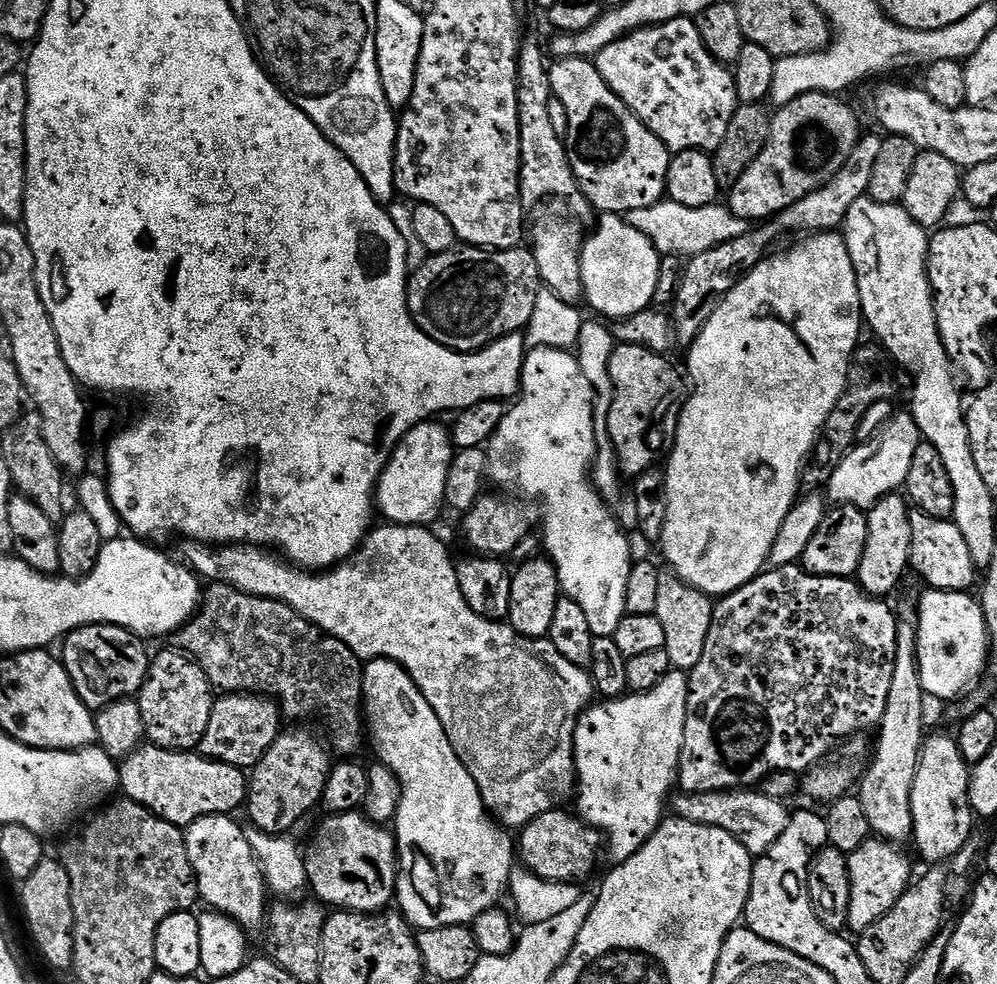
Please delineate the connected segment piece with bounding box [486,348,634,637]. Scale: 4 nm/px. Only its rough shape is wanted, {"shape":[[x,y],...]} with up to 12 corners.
{"shape":[[562,348],[524,357],[487,479],[544,500],[544,548],[593,637],[634,557],[592,483],[592,387]]}

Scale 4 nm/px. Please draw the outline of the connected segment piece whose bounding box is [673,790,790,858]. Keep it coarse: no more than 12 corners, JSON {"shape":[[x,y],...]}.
{"shape":[[758,790],[680,794],[673,813],[759,858],[790,812]]}

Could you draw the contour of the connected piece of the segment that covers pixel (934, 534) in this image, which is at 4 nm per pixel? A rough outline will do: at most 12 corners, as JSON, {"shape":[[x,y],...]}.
{"shape":[[919,510],[911,571],[929,589],[968,592],[978,572],[952,520]]}

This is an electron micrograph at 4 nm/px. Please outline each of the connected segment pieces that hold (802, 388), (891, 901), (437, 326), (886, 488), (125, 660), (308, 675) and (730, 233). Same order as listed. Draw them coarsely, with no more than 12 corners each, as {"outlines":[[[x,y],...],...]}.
{"outlines":[[[817,232],[724,295],[658,548],[711,598],[765,571],[861,343]],[[869,838],[847,853],[848,928],[875,926],[913,883],[900,848]],[[457,246],[409,275],[434,342],[478,352],[527,329],[527,247]],[[911,413],[853,447],[827,501],[865,510],[907,483],[921,442]],[[113,624],[69,632],[62,663],[93,710],[135,697],[145,641]],[[207,585],[175,647],[220,694],[366,744],[354,650],[290,606]],[[667,198],[627,213],[657,252],[697,256],[743,236],[749,221],[719,203]]]}

